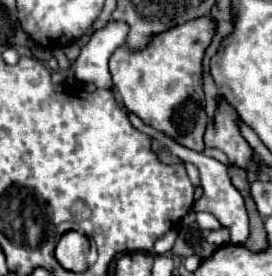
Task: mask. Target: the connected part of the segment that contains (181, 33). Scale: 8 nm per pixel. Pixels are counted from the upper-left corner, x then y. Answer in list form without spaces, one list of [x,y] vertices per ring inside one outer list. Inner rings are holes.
[[[199,18],[153,36],[151,44],[139,52],[121,46],[109,60],[113,88],[125,110],[141,118],[143,124],[167,134],[177,144],[195,152],[205,150],[203,136],[209,118],[205,112],[201,60],[213,34],[215,24],[211,18]]]

